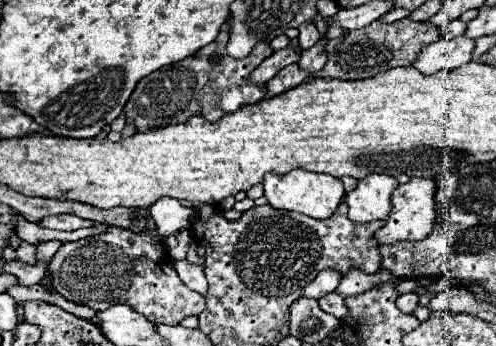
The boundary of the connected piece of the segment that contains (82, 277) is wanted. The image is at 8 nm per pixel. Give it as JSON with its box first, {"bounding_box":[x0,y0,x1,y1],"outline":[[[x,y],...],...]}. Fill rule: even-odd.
{"bounding_box":[49,209,205,325],"outline":[[[143,209],[139,213],[147,213],[147,219],[151,221],[151,233],[127,233],[125,229],[109,227],[107,233],[103,233],[103,235],[79,239],[73,243],[63,243],[59,247],[59,251],[53,255],[53,259],[49,261],[53,289],[57,293],[61,293],[65,299],[87,305],[95,311],[105,311],[111,305],[123,303],[123,305],[129,305],[135,311],[143,313],[153,323],[179,325],[185,317],[199,315],[205,309],[205,297],[187,289],[187,285],[183,285],[183,281],[179,279],[179,275],[173,269],[173,259],[167,255],[167,251],[161,243],[155,243],[157,227],[155,227],[153,219],[149,217],[149,211]]]}

